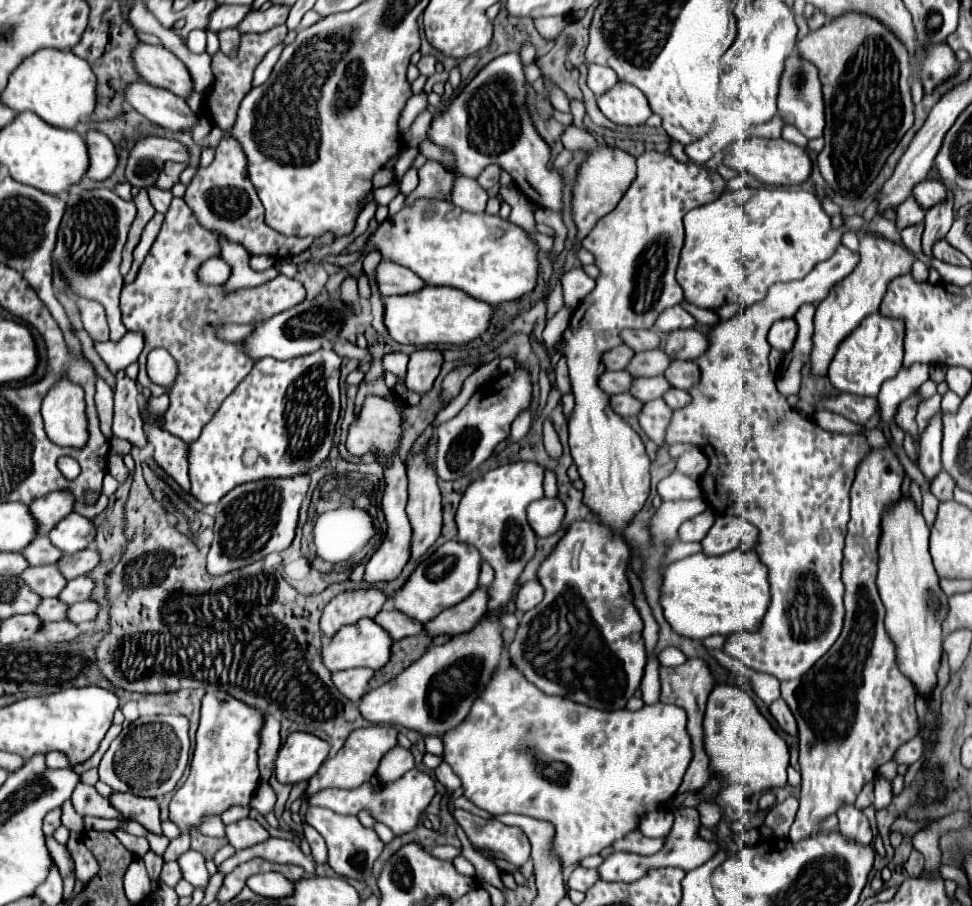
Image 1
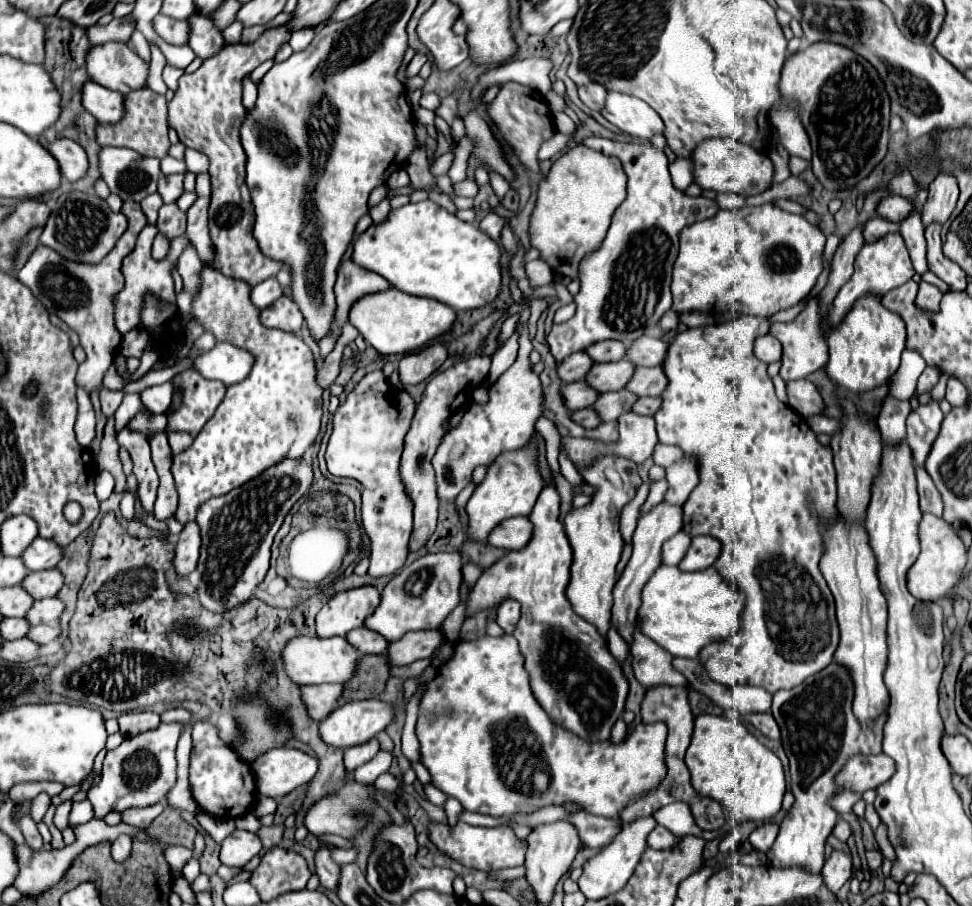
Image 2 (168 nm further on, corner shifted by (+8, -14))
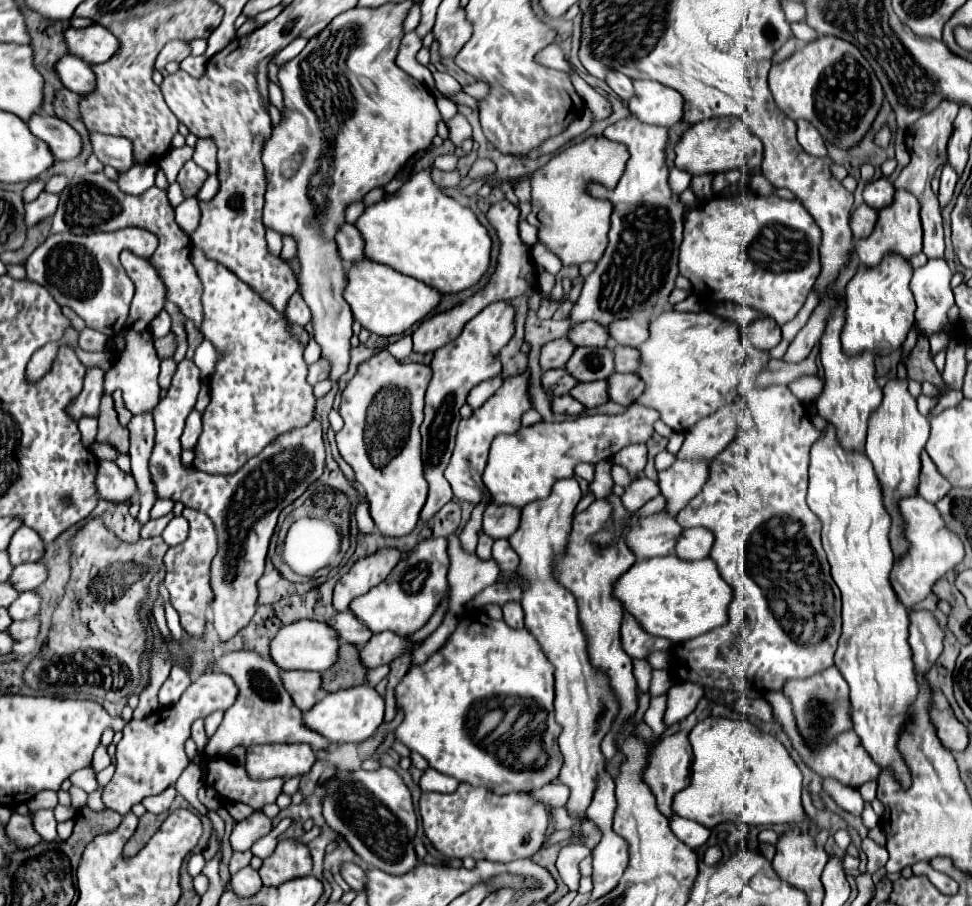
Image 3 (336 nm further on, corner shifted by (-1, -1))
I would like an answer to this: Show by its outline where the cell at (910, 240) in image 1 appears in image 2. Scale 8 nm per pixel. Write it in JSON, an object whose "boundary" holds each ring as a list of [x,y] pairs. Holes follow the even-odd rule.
{"boundary":[[[916,207],[916,211],[906,217],[900,223],[900,235],[906,243],[906,249],[910,251],[910,259],[914,265],[914,271],[918,275],[922,275],[924,271],[928,271],[928,263],[926,263],[926,239],[924,239],[924,225],[920,221],[920,209]]]}

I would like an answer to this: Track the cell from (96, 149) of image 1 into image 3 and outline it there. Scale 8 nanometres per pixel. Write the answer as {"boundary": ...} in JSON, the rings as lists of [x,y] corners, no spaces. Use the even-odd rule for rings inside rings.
{"boundary":[[[33,114],[27,122],[29,130],[43,140],[57,160],[71,160],[81,152],[81,136],[61,118]]]}

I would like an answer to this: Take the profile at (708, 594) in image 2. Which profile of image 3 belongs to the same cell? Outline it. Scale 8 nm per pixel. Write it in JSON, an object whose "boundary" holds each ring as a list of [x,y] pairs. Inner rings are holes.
{"boundary":[[[671,554],[635,562],[621,578],[615,580],[613,596],[647,634],[661,636],[671,642],[685,642],[727,622],[727,606],[731,604],[733,590],[721,578],[711,558],[687,562]]]}

